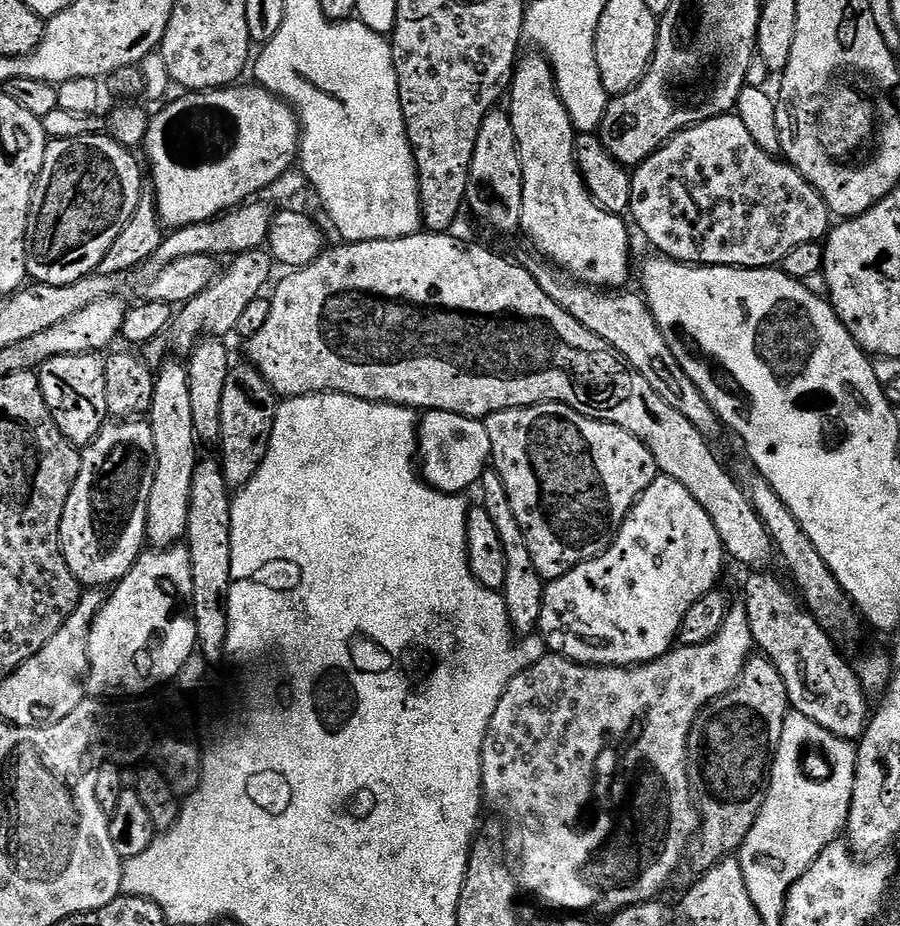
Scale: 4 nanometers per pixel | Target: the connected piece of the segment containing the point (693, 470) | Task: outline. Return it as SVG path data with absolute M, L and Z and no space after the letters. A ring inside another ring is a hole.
M421 230L409 236L389 240L340 242L337 248L329 247L317 260L310 262L305 268L289 271L285 275L288 277L277 286L276 296L271 297L270 318L266 321L266 326L262 326L258 334L247 337L247 359L255 364L262 376L266 378L272 391L280 398L309 396L315 392L337 392L369 400L375 404L387 402L401 404L404 408L413 410L446 410L468 416L471 420L484 420L495 412L511 408L529 408L535 404L558 403L570 406L578 414L588 416L592 420L613 424L634 434L634 438L638 438L648 447L650 454L654 454L654 462L659 475L669 476L682 482L682 486L690 490L694 502L698 502L698 506L702 506L702 510L710 514L710 522L714 522L714 530L718 530L718 538L722 542L725 553L731 559L733 556L738 563L745 564L748 570L763 569L764 563L771 556L773 559L774 556L774 545L770 534L758 518L739 480L731 471L727 472L720 465L719 458L712 453L712 448L708 445L711 444L709 437L700 433L694 426L694 422L690 422L690 418L678 414L674 406L665 402L658 394L658 390L654 390L654 386L650 386L650 382L646 382L646 378L642 378L638 370L631 368L626 358L622 358L622 354L618 354L609 344L602 342L598 334L590 334L590 330L586 330L586 326L582 326L578 318L570 318L570 314L566 314L566 310L562 310L562 306L558 306L558 302L554 302L554 298L550 298L550 294L542 290L542 286L538 286L535 278L528 273L527 267L520 265L519 268L518 265L511 264L506 257L499 256L498 253L491 252L490 249L483 248L480 244L467 244L466 241L459 240L458 237L452 235L448 232Z

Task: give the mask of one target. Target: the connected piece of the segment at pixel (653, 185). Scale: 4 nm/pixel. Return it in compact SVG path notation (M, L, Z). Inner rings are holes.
M735 114L715 116L706 122L695 124L692 128L685 128L671 140L666 141L654 155L637 165L632 175L631 206L628 212L645 238L659 251L657 252L659 255L675 260L677 263L703 267L775 267L783 263L786 254L790 254L796 246L806 242L823 241L830 231L830 223L828 224L830 213L816 187L797 168L793 168L791 164L777 158L773 153L762 150L762 146L758 146L758 142L754 142L754 138L750 138L750 130L746 130L746 126L742 126L740 117Z

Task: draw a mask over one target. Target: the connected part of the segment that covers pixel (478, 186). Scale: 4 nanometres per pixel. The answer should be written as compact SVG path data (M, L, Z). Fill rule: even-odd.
M494 110L486 114L482 130L478 130L478 142L470 162L466 208L496 232L515 233L519 229L522 218L522 162L518 154L518 138L514 138L514 126L507 111Z

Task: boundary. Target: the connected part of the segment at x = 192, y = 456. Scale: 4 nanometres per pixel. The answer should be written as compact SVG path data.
M179 359L159 365L153 386L153 404L146 419L154 434L154 486L150 486L150 502L146 510L146 540L153 549L171 548L184 540L186 518L190 506L190 486L198 459L198 441L194 430L194 413L190 407L188 370Z

